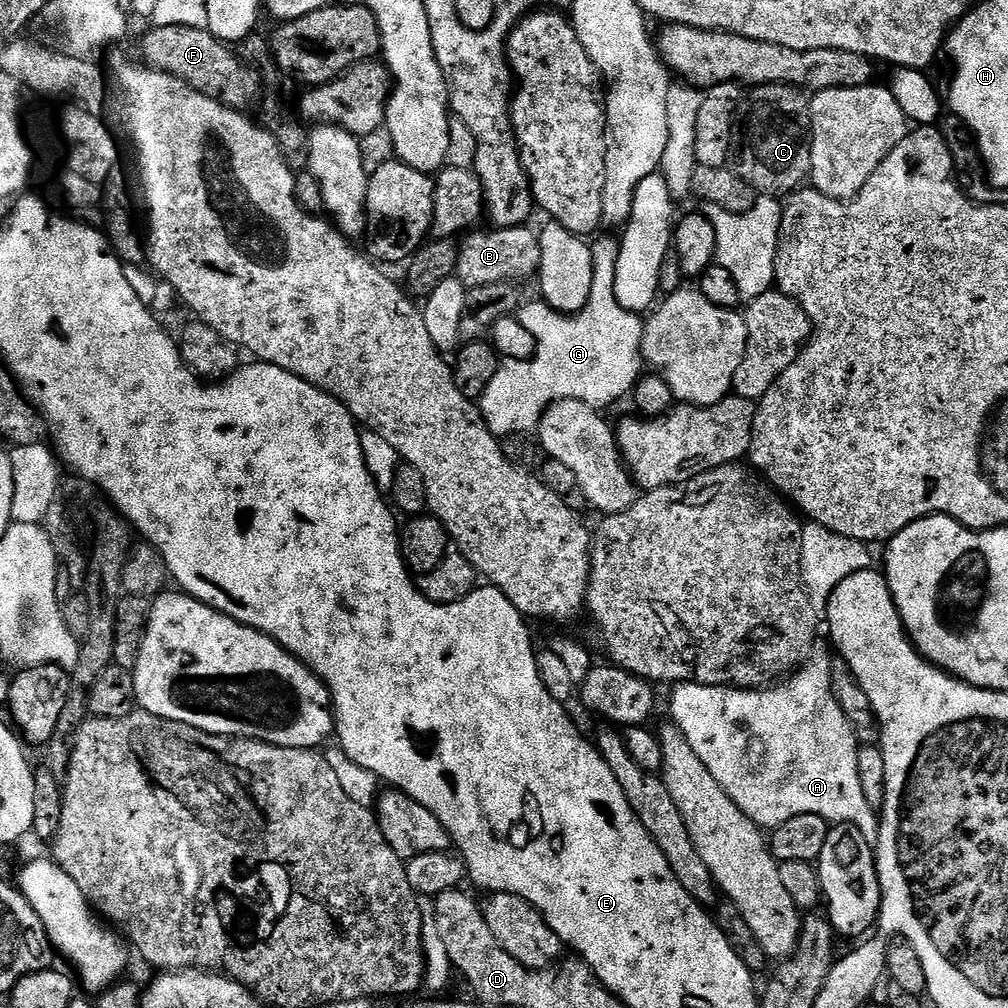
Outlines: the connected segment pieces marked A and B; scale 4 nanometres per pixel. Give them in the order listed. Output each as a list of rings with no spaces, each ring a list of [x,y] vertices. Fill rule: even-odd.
[[[821,650],[813,651],[807,664],[796,669],[787,678],[771,685],[770,690],[749,690],[746,688],[730,688],[715,684],[694,684],[680,682],[675,685],[672,692],[672,720],[671,723],[680,729],[680,732],[690,742],[694,754],[702,758],[702,766],[714,774],[714,782],[726,790],[726,794],[762,830],[771,830],[782,826],[782,822],[790,822],[790,818],[798,818],[802,814],[818,814],[827,820],[829,825],[849,824],[854,826],[870,842],[875,841],[878,831],[878,816],[862,794],[862,784],[858,778],[858,741],[854,730],[842,714],[838,702],[832,693],[832,665],[833,661]]]
[[[521,226],[518,228],[493,227],[491,229],[492,232],[469,231],[463,237],[465,240],[459,241],[458,244],[455,275],[467,289],[481,288],[491,284],[507,285],[509,282],[512,282],[508,280],[528,280],[531,276],[533,279],[540,271],[540,237],[535,231],[531,232],[530,229],[531,227]]]

